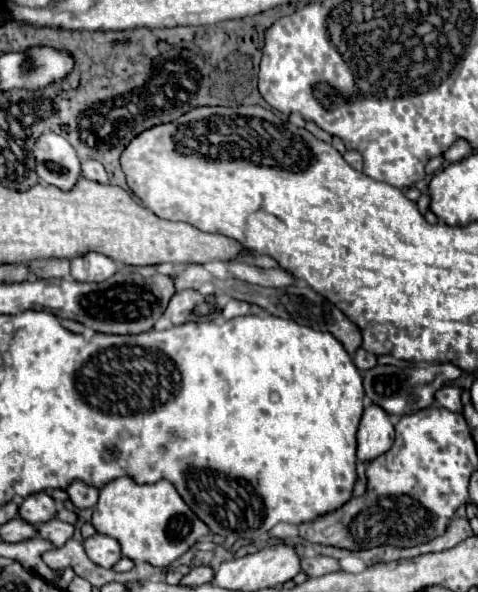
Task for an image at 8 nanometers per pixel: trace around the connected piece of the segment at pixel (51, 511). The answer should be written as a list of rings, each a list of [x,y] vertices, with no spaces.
[[[37,492],[31,494],[27,500],[23,500],[23,504],[19,506],[19,516],[23,520],[27,520],[33,526],[45,524],[49,520],[53,520],[57,516],[57,506],[55,500],[47,494],[47,492]]]

